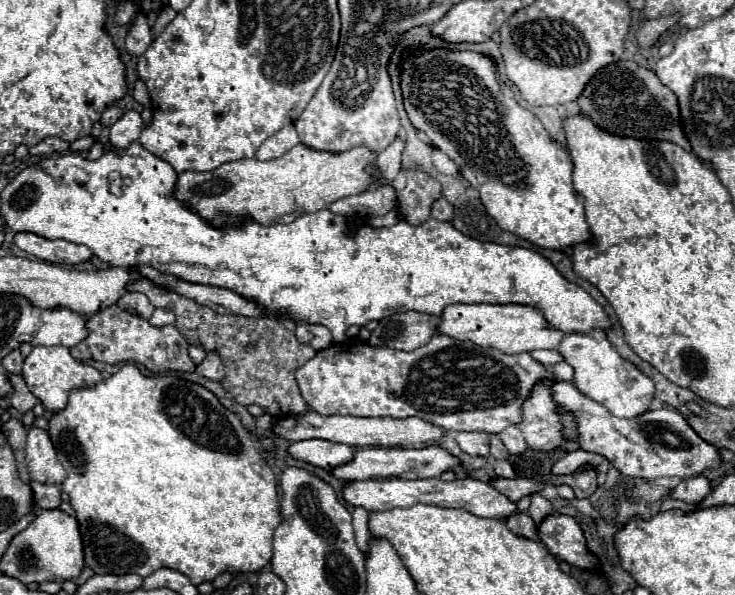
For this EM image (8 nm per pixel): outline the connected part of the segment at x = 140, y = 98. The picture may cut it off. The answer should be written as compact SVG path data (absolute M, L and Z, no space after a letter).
M136 80L136 84L134 84L134 100L140 102L144 108L150 108L152 106L150 96L148 96L148 90L146 90L146 84L142 80Z

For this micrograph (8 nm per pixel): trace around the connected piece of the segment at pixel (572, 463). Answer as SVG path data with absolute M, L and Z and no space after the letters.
M578 448L578 452L568 452L564 458L560 458L560 460L554 464L552 472L554 472L554 474L574 474L578 468L582 468L582 466L586 466L586 464L598 466L598 464L604 460L605 458L598 456L598 454L592 454L592 452L586 452L586 450Z

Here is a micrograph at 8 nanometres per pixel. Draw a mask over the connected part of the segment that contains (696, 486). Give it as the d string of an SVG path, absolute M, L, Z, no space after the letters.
M702 476L686 478L676 488L672 488L672 498L684 500L688 504L698 504L708 494L710 494L710 482Z

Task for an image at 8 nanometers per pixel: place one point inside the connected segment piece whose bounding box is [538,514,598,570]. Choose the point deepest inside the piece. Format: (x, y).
(563, 538)

